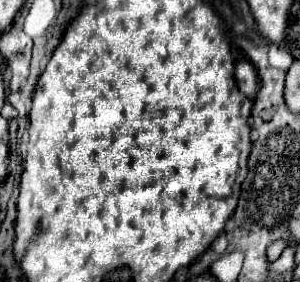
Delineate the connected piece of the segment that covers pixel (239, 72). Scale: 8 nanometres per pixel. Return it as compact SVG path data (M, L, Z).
M250 61L236 63L236 83L238 83L240 91L248 97L254 97L258 93L260 81L258 81L258 73Z

